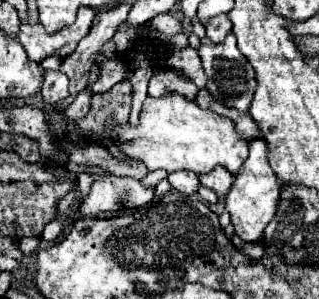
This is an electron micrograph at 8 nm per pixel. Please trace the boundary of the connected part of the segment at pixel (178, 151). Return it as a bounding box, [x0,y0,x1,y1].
[114,94,250,176]

